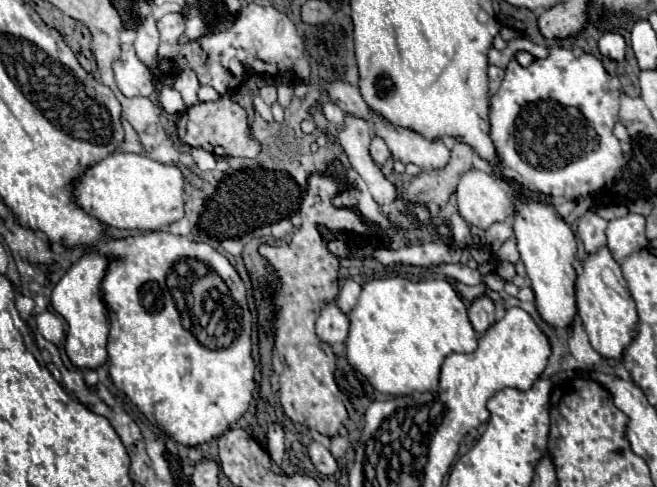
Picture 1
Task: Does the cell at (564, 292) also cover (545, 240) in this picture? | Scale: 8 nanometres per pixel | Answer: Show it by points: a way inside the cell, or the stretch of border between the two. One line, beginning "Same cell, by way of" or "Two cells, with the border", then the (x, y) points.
Same cell, by way of (549, 267)

